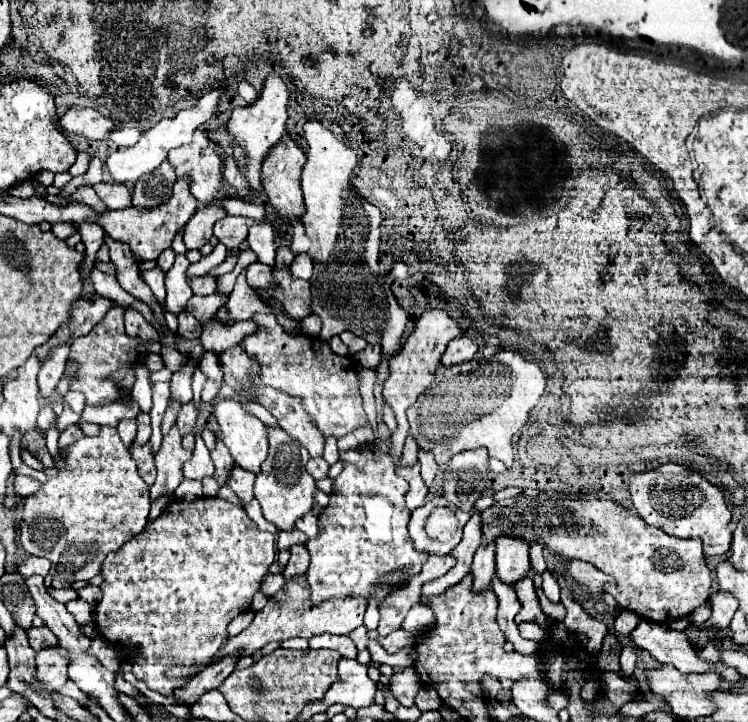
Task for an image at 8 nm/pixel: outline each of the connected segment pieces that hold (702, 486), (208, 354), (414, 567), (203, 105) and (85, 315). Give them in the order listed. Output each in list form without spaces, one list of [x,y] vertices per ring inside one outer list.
[[[670,461],[656,467],[654,471],[632,475],[630,495],[638,515],[648,525],[654,525],[674,537],[702,539],[706,559],[722,557],[730,549],[732,539],[732,531],[728,527],[730,511],[726,507],[724,493],[720,487],[708,483],[700,473]]]
[[[205,351],[199,368],[207,376],[207,380],[223,381],[223,373],[219,366],[218,355],[214,351]]]
[[[374,445],[362,447],[362,449],[342,451],[340,457],[342,457],[342,461],[344,461],[344,469],[342,469],[342,473],[334,479],[334,489],[332,489],[332,493],[330,493],[330,503],[328,503],[328,507],[324,509],[324,513],[318,517],[318,527],[320,527],[320,531],[318,531],[318,535],[316,535],[314,539],[310,539],[310,541],[306,543],[308,553],[310,553],[310,567],[308,567],[308,571],[306,571],[306,581],[308,581],[308,585],[310,585],[310,601],[314,601],[314,603],[320,605],[322,601],[330,601],[330,599],[338,599],[338,597],[362,597],[362,599],[366,599],[366,601],[376,599],[378,603],[382,603],[382,597],[388,597],[388,595],[392,593],[392,589],[398,589],[398,585],[406,585],[406,581],[408,581],[410,577],[414,577],[416,573],[420,573],[422,565],[424,565],[426,559],[428,559],[428,553],[422,553],[422,555],[420,555],[420,551],[414,549],[414,541],[412,541],[412,537],[410,537],[410,533],[408,533],[410,513],[408,513],[406,507],[404,507],[404,495],[406,495],[406,489],[408,489],[408,481],[396,475],[396,467],[394,467],[390,455],[388,455],[388,453],[378,453]]]
[[[216,91],[216,95],[200,97],[200,101],[192,109],[180,111],[174,119],[162,119],[160,123],[156,123],[148,133],[144,133],[144,137],[140,137],[140,143],[136,143],[134,147],[112,151],[108,155],[108,171],[110,171],[112,179],[116,183],[132,183],[132,181],[138,181],[142,175],[152,173],[166,159],[168,149],[176,149],[176,147],[182,147],[182,145],[192,141],[192,133],[202,123],[206,123],[210,119],[210,115],[214,113],[220,95],[222,95],[222,91]]]
[[[94,293],[90,299],[80,299],[78,303],[74,303],[72,307],[72,317],[70,317],[70,323],[62,325],[46,345],[34,349],[34,355],[44,361],[46,359],[46,353],[50,353],[52,347],[58,347],[58,345],[64,345],[68,341],[74,341],[86,333],[90,333],[90,329],[106,315],[106,311],[112,307],[112,301],[110,299],[104,299],[100,297],[98,293]]]

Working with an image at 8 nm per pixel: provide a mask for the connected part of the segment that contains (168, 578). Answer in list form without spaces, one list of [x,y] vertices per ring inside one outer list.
[[[200,497],[192,503],[182,503],[182,501],[174,501],[172,505],[168,505],[160,517],[154,523],[148,523],[146,529],[126,541],[126,545],[122,545],[118,551],[108,553],[106,561],[102,563],[102,575],[104,575],[104,583],[100,585],[104,597],[102,601],[96,605],[96,627],[100,631],[100,635],[104,635],[110,643],[126,643],[130,647],[130,655],[128,661],[130,663],[162,663],[164,667],[168,665],[202,665],[202,663],[210,663],[210,659],[218,653],[218,649],[224,645],[224,641],[228,639],[226,635],[226,625],[240,613],[244,613],[246,609],[250,609],[252,597],[254,593],[260,589],[260,581],[262,577],[268,573],[268,567],[276,561],[276,535],[268,533],[268,531],[260,531],[256,527],[256,523],[248,517],[248,513],[244,511],[242,505],[234,505],[226,499],[220,497]]]

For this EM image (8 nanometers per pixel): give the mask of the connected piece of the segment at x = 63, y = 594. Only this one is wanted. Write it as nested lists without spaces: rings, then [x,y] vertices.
[[[50,589],[48,593],[50,593],[56,601],[60,601],[60,603],[68,603],[68,601],[72,601],[72,599],[78,599],[78,593],[76,593],[74,589],[62,589],[62,591]]]

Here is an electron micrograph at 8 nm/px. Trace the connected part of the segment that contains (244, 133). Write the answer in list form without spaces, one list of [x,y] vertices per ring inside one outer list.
[[[274,71],[268,75],[262,93],[258,95],[258,99],[248,105],[248,107],[240,107],[232,111],[230,121],[226,123],[226,129],[232,133],[232,151],[236,157],[236,165],[240,167],[240,173],[248,179],[250,183],[250,191],[252,197],[262,193],[262,161],[266,161],[266,153],[270,153],[270,149],[282,139],[284,135],[284,125],[286,125],[286,105],[288,105],[288,89],[284,85],[284,81],[280,79],[280,75],[276,75]]]

